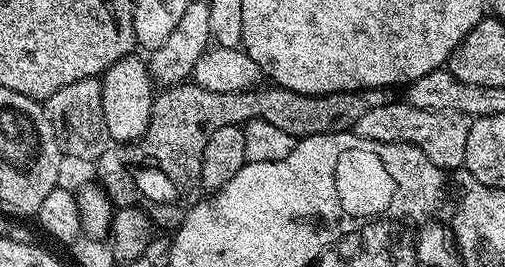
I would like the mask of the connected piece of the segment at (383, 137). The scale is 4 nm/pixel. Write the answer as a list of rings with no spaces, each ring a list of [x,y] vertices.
[[[392,101],[377,109],[369,109],[361,121],[353,128],[354,134],[369,141],[382,143],[411,143],[419,147],[433,161],[433,165],[445,171],[453,171],[463,167],[465,161],[465,145],[469,141],[469,129],[472,116],[458,115],[452,111],[430,111],[417,109],[406,101]]]

